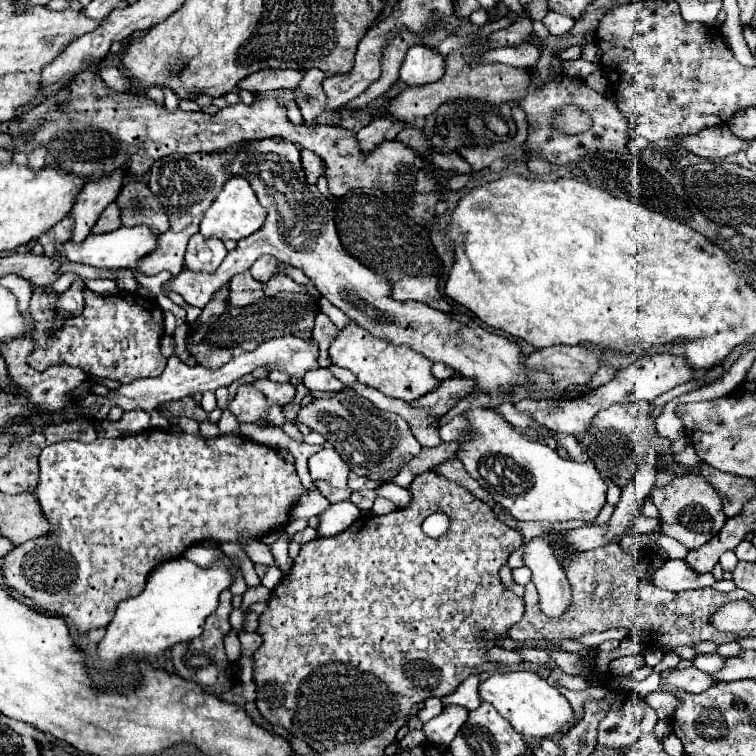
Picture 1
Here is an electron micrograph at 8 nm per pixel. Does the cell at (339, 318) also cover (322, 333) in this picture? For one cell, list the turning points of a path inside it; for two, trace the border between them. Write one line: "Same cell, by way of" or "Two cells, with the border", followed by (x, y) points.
Two cells, with the border (320, 311), (325, 313), (325, 315), (327, 315), (327, 317), (329, 317), (329, 319), (331, 319), (331, 321), (333, 321), (333, 323), (339, 327)

